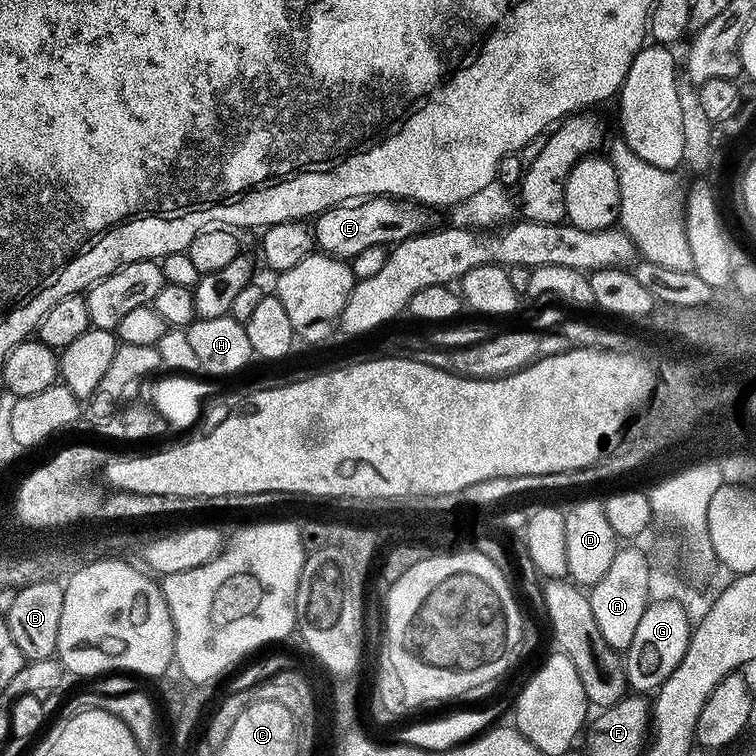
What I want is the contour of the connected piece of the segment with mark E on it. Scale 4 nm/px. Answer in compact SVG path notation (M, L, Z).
M370 196L355 202L336 204L314 220L314 244L325 256L351 262L370 246L395 246L429 227L429 209L391 196Z

